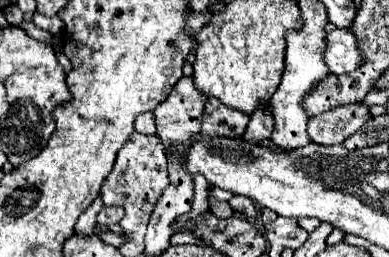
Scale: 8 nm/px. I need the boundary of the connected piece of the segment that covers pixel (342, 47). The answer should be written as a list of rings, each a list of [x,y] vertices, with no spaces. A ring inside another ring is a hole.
[[[352,28],[328,32],[324,58],[332,74],[348,74],[364,64],[364,54],[360,52],[360,44],[356,44],[356,36],[352,36]]]

